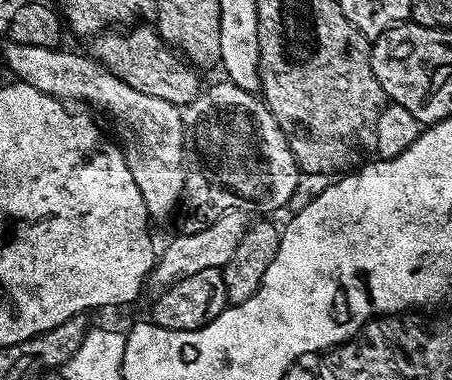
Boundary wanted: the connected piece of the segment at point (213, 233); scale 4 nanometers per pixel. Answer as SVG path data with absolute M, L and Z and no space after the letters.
M225 209L217 217L220 218L210 222L205 229L184 233L181 237L174 238L165 249L159 250L156 265L146 282L147 288L153 289L153 294L163 293L186 275L198 275L198 271L207 269L223 270L224 264L232 258L234 251L238 251L238 243L242 243L242 235L248 230L250 217L243 209Z

